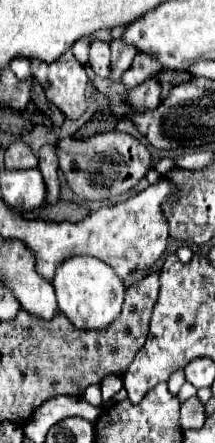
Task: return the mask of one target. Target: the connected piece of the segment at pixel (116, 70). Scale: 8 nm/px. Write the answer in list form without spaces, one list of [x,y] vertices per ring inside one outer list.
[[[121,38],[111,42],[111,78],[109,82],[121,80],[123,72],[131,66],[135,54],[137,54],[137,48],[133,48],[133,44],[123,42]]]

